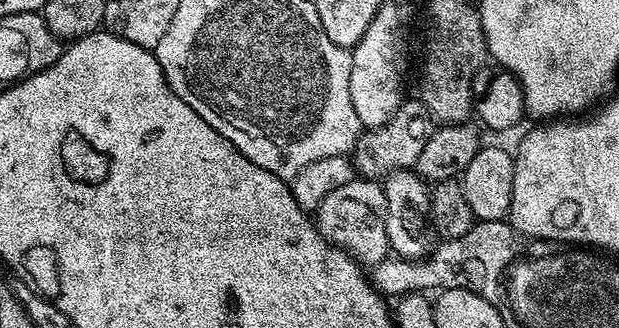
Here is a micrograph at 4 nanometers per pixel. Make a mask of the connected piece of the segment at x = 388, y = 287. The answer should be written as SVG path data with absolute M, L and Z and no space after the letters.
M478 220L463 237L440 240L438 247L425 259L417 261L393 259L394 257L382 259L372 268L371 282L381 294L387 297L423 293L432 291L431 289L442 291L466 287L501 311L507 305L503 280L506 271L518 256L517 242L519 237L506 220Z

